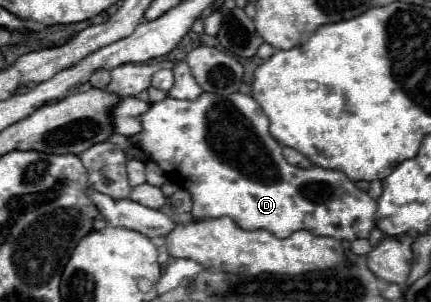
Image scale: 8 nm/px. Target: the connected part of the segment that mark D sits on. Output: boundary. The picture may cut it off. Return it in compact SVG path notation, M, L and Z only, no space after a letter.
M203 93L195 101L179 101L165 97L153 103L141 117L143 131L129 141L151 155L151 159L167 173L167 177L185 187L191 193L193 219L217 219L231 217L241 229L265 229L277 237L289 237L291 233L305 229L313 235L325 235L333 239L355 241L369 237L375 227L377 201L365 191L357 189L341 171L329 171L323 167L293 167L285 161L281 145L269 135L269 119L251 95L213 95Z

